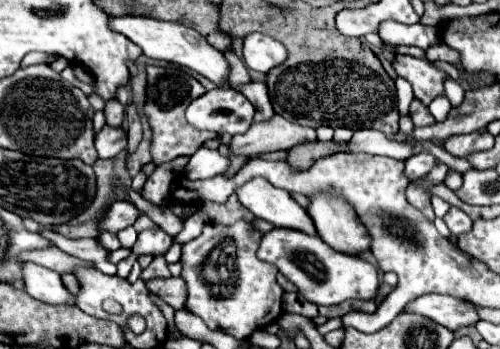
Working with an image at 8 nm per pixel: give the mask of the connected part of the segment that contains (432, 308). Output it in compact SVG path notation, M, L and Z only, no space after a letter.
M441 294L421 296L409 302L405 306L405 312L415 312L425 318L431 318L449 330L459 330L463 326L471 326L479 322L477 308L471 302L453 296L441 296Z

